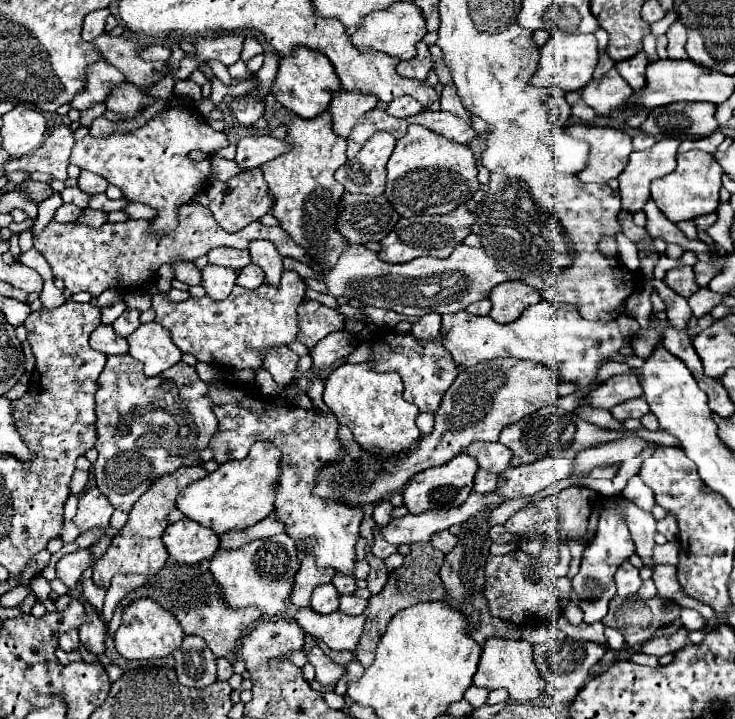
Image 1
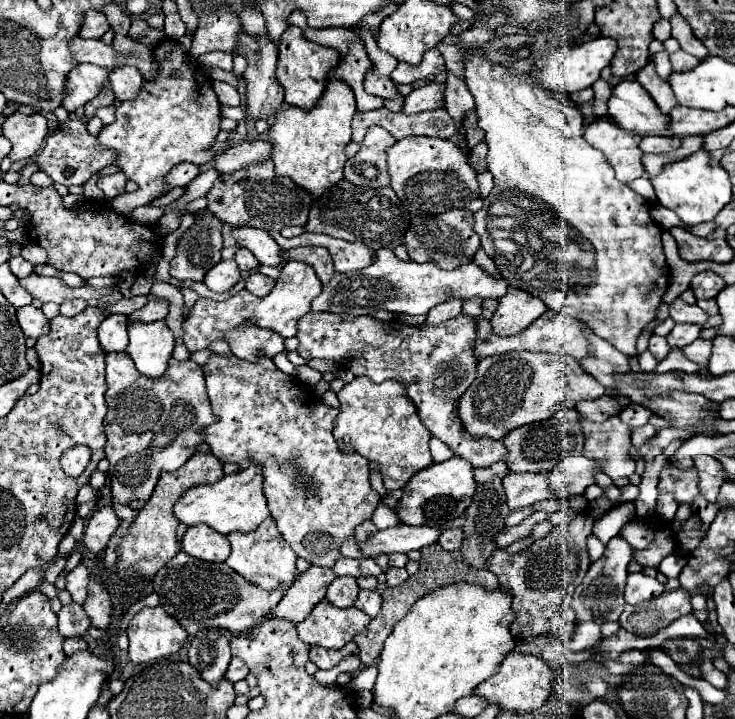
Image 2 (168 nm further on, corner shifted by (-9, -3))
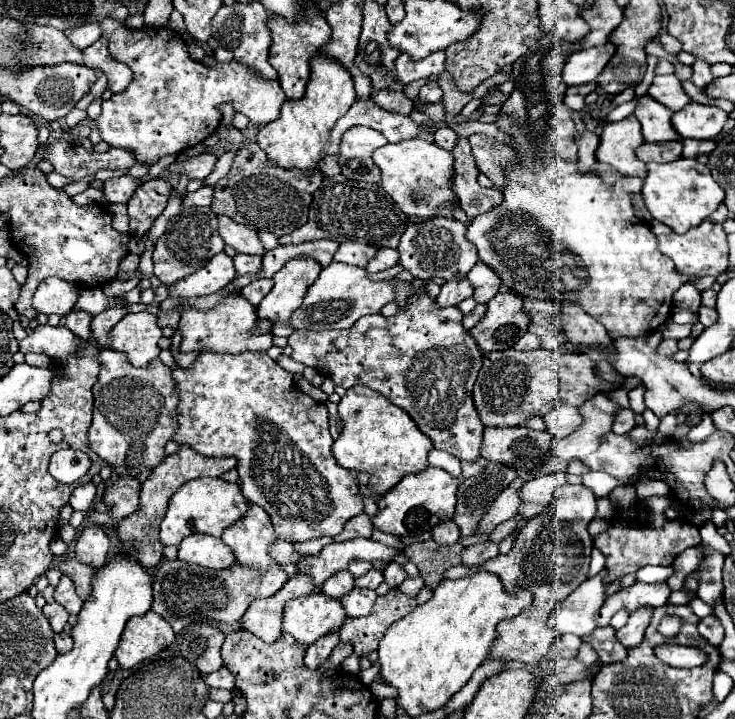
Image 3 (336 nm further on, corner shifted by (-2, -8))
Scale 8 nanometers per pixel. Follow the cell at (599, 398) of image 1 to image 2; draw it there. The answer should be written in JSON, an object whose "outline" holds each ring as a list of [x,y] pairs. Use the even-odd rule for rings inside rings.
{"outline":[[[604,395],[604,397],[594,399],[594,401],[580,401],[580,403],[576,403],[576,409],[582,413],[584,419],[594,421],[594,423],[602,423],[604,419],[618,415],[622,407],[614,397]]]}

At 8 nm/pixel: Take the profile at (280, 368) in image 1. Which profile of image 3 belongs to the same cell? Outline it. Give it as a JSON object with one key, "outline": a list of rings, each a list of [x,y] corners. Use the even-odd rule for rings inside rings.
{"outline":[[[239,290],[229,292],[217,306],[211,310],[197,310],[197,308],[183,308],[181,320],[179,320],[179,332],[183,336],[181,352],[193,352],[193,350],[213,350],[213,352],[245,352],[245,350],[269,350],[273,346],[273,336],[251,336],[251,328],[257,320],[255,308],[241,296]]]}

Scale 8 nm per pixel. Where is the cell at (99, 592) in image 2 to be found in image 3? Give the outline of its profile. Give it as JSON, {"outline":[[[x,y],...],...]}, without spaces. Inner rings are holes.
{"outline":[[[63,558],[57,568],[61,570],[61,574],[65,574],[65,576],[69,576],[73,580],[77,594],[83,600],[87,600],[89,594],[91,594],[91,580],[93,580],[95,570],[85,566],[85,564],[81,564],[81,562],[77,562],[75,558]]]}

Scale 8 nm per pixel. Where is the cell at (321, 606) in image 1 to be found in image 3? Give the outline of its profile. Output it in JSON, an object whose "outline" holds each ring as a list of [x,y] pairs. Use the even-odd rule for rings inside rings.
{"outline":[[[345,570],[345,572],[335,572],[329,580],[323,582],[321,590],[329,596],[329,598],[343,598],[345,594],[349,594],[353,590],[353,576]]]}

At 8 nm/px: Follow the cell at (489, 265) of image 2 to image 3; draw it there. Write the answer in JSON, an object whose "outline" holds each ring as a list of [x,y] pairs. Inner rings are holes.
{"outline":[[[477,262],[473,266],[473,270],[467,274],[467,280],[473,284],[473,288],[475,288],[473,298],[479,304],[487,304],[501,288],[501,278],[483,262]]]}

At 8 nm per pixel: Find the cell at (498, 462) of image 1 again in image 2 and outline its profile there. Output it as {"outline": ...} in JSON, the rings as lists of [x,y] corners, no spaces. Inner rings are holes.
{"outline":[[[308,311],[298,321],[298,353],[306,361],[324,357],[350,369],[354,375],[366,375],[374,383],[396,379],[406,385],[408,397],[414,401],[420,421],[432,435],[444,439],[444,443],[468,459],[474,467],[488,467],[506,459],[506,447],[502,441],[472,439],[468,437],[458,419],[458,399],[470,387],[476,377],[474,341],[476,323],[466,315],[444,321],[438,327],[426,325],[402,325],[398,321],[376,321],[372,317],[336,315],[324,311]]]}

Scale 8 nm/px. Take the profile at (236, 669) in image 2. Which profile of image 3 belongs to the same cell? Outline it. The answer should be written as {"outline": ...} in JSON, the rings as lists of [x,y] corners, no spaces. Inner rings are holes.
{"outline":[[[219,668],[213,674],[201,674],[201,678],[205,680],[205,684],[209,684],[209,688],[227,688],[227,690],[235,688],[233,674],[227,668]]]}

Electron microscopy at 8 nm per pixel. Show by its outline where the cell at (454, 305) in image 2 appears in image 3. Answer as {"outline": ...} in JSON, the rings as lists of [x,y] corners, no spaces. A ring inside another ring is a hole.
{"outline":[[[467,278],[461,280],[461,282],[445,282],[441,286],[439,296],[437,296],[437,304],[443,306],[443,308],[445,306],[457,306],[467,296],[473,296],[473,286]]]}

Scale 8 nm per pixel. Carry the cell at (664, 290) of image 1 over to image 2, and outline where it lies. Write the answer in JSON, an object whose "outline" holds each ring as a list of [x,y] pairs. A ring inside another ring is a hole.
{"outline":[[[680,323],[680,325],[676,325],[672,331],[670,331],[670,335],[666,337],[668,339],[668,343],[670,343],[670,347],[686,347],[688,343],[692,343],[698,335],[700,335],[700,331],[702,331],[702,327],[700,325],[694,325],[694,323]]]}

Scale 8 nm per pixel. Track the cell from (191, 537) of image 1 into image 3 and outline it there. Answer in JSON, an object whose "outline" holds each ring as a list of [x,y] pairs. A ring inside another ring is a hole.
{"outline":[[[191,534],[179,546],[179,560],[205,566],[209,570],[223,570],[235,562],[233,550],[229,550],[221,538],[209,534]]]}

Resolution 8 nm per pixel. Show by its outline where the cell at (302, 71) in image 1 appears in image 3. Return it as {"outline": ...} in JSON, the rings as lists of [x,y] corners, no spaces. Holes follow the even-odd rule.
{"outline":[[[309,8],[309,16],[305,16],[305,24],[285,24],[279,16],[269,16],[269,32],[271,32],[271,50],[269,50],[269,62],[279,74],[281,88],[285,90],[289,100],[297,100],[303,96],[307,80],[309,80],[309,58],[319,52],[319,48],[329,40],[329,24],[323,18],[323,12],[317,12],[317,8]]]}

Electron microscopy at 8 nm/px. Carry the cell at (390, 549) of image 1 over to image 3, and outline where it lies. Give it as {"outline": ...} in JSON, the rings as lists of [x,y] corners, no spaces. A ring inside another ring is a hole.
{"outline":[[[389,562],[389,566],[385,568],[385,582],[391,588],[397,588],[405,578],[407,578],[407,574],[403,572],[403,566],[401,564],[395,564],[395,562]]]}

